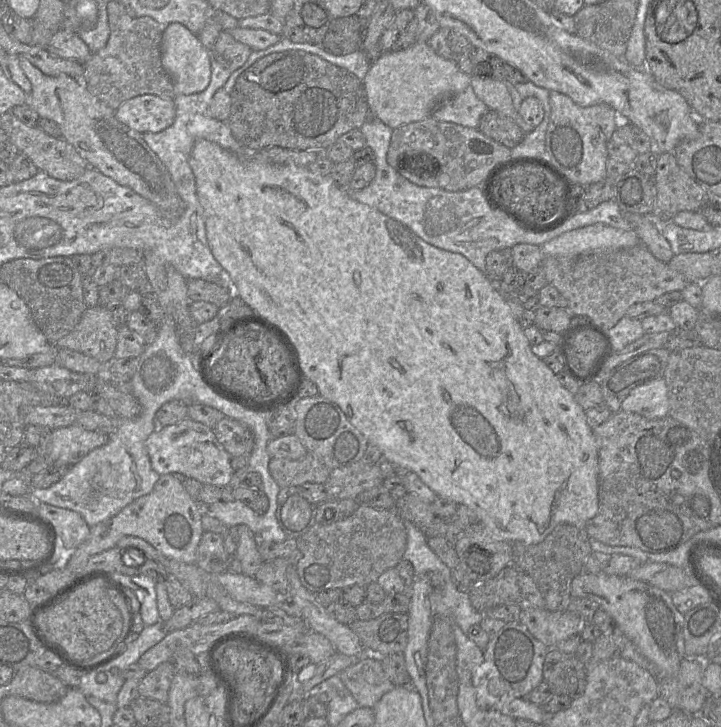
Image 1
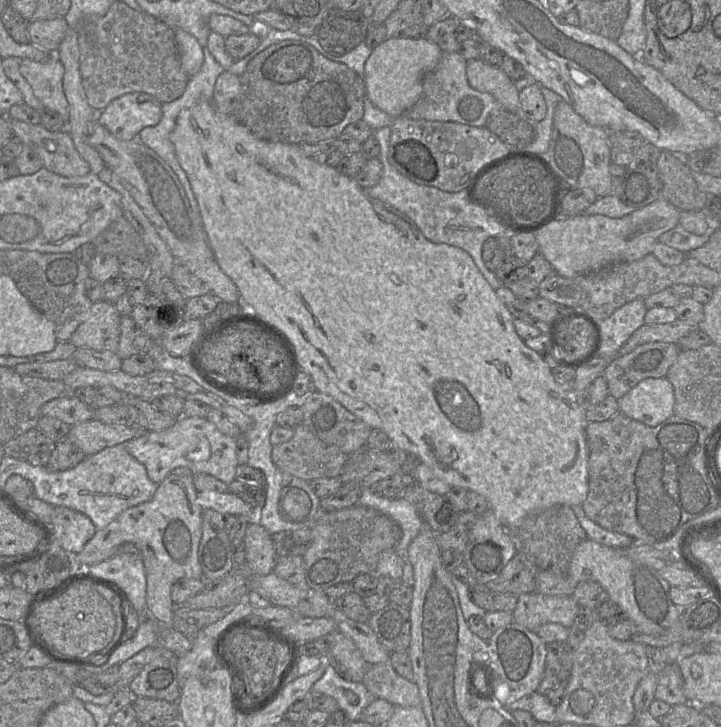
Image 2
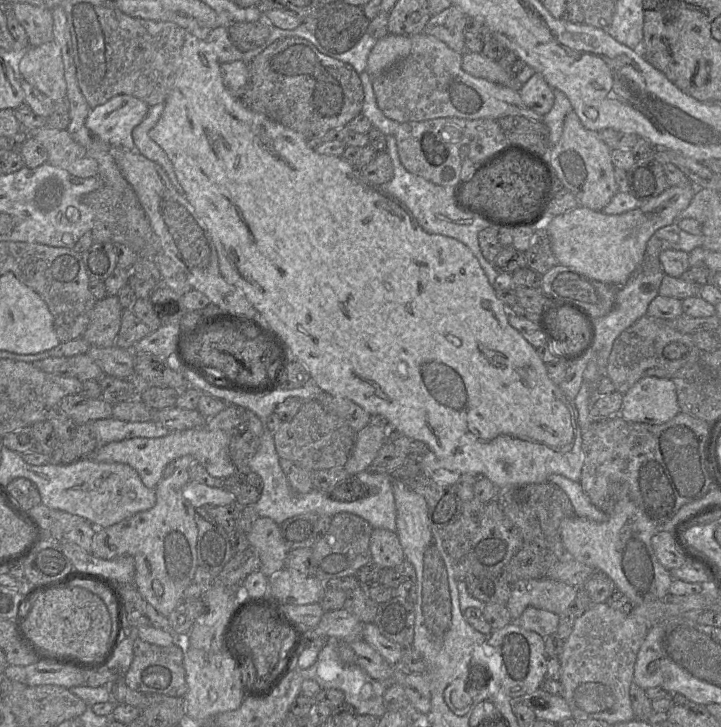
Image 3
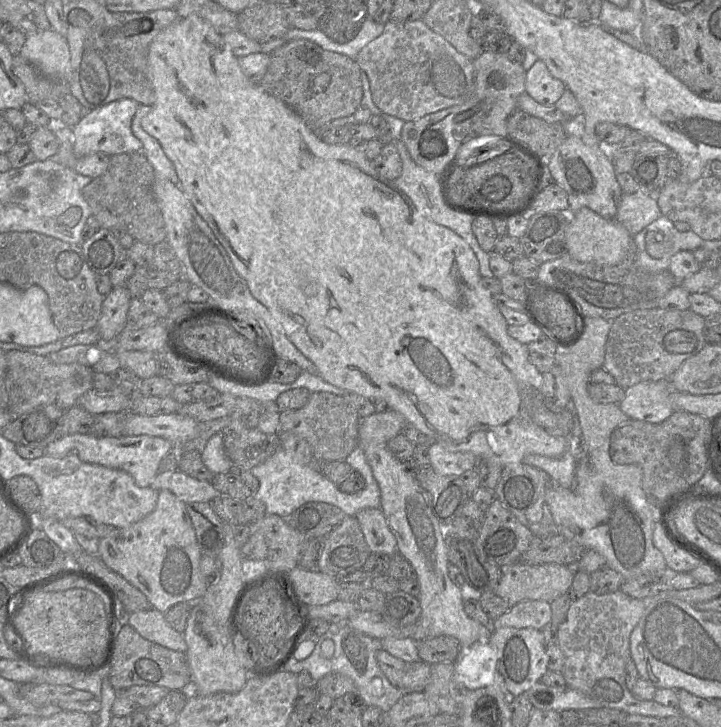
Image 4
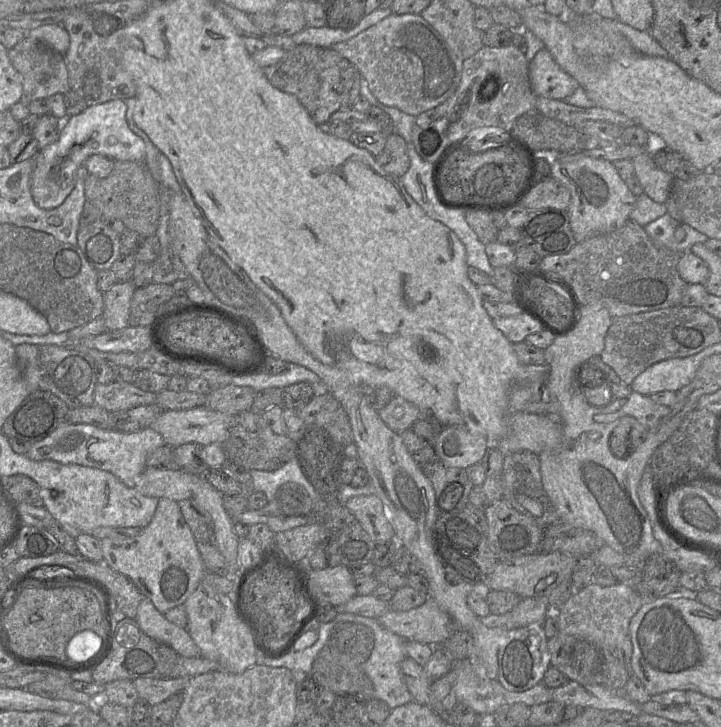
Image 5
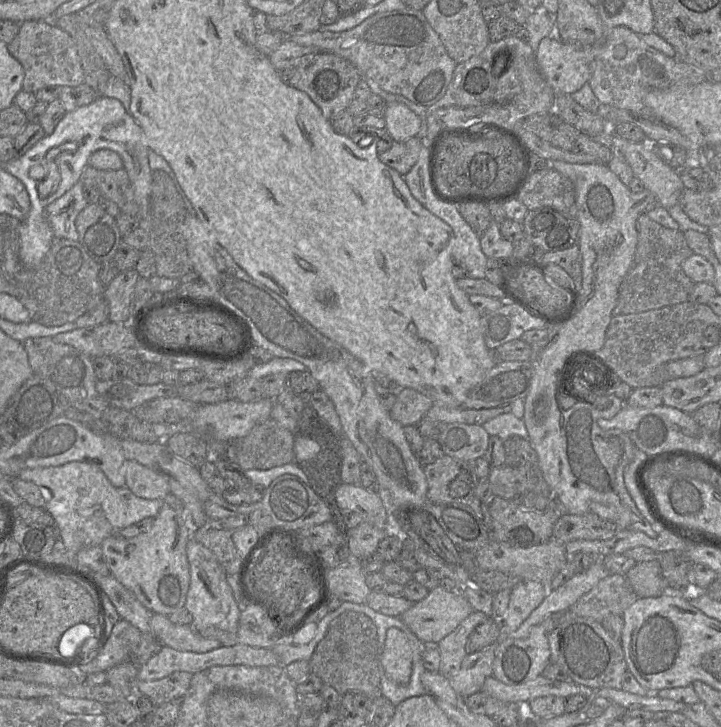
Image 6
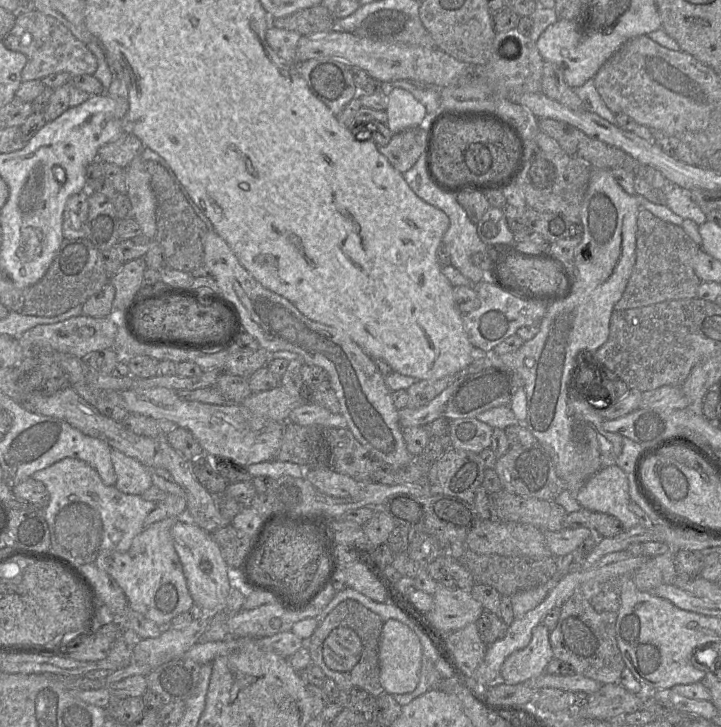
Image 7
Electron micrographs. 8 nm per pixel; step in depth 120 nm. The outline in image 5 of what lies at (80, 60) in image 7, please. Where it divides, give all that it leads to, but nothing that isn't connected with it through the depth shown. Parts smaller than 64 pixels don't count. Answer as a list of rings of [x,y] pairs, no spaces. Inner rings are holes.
[[[25,36],[8,50],[8,57],[13,67],[21,75],[24,100],[49,98],[57,93],[66,94],[71,89],[65,55],[47,48],[35,39]]]

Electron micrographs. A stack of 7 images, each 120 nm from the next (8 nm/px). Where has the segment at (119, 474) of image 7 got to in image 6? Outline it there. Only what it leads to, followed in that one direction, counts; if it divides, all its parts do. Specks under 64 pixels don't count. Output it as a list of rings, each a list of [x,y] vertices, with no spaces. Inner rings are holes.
[[[134,460],[123,463],[125,486],[144,499],[163,499],[170,493],[167,475],[146,467]]]

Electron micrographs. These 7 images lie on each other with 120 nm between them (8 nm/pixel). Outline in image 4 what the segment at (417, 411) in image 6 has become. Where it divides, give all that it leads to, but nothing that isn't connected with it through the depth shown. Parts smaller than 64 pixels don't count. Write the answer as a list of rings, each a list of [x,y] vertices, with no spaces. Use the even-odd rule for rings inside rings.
[[[393,409],[359,419],[358,447],[365,450],[370,444],[387,443],[407,425],[406,418]]]

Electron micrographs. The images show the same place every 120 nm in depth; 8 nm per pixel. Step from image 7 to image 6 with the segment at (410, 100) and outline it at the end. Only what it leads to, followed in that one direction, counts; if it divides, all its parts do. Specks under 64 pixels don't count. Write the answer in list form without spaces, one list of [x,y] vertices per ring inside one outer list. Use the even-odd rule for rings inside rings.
[[[387,102],[384,118],[386,130],[395,142],[403,142],[418,136],[421,128],[420,117],[401,102]]]

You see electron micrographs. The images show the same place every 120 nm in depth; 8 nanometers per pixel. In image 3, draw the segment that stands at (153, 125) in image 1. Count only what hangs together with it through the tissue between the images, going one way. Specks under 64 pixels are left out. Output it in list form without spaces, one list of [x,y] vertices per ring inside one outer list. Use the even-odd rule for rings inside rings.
[[[120,94],[91,109],[86,126],[112,148],[135,150],[133,129],[146,117],[149,105],[131,95]]]

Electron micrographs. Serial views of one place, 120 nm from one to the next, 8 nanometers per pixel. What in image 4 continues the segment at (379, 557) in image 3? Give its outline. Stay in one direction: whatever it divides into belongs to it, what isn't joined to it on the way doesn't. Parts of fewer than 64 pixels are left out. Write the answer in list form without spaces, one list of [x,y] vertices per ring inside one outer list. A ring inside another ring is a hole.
[[[365,508],[355,517],[372,553],[390,557],[397,553],[396,537],[381,508]]]

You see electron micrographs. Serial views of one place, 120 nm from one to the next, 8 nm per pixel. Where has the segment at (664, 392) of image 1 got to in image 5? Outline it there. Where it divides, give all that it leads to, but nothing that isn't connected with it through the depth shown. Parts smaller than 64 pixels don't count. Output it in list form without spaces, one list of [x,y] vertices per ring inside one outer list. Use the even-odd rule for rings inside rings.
[[[631,391],[629,397],[617,412],[609,415],[596,415],[594,420],[598,423],[605,423],[630,416],[635,418],[644,427],[654,428],[669,413],[669,407],[655,403],[647,395],[640,395]]]

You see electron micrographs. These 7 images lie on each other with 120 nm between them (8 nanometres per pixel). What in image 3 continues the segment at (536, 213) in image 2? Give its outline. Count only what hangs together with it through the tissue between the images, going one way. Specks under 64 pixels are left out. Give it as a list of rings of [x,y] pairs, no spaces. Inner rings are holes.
[[[513,152],[498,160],[488,168],[480,171],[471,179],[464,180],[455,188],[457,188],[459,192],[458,201],[460,205],[469,211],[473,211],[473,209],[482,209],[495,217],[508,219],[513,222],[526,222],[534,220],[544,208],[550,183],[550,174],[542,163]]]

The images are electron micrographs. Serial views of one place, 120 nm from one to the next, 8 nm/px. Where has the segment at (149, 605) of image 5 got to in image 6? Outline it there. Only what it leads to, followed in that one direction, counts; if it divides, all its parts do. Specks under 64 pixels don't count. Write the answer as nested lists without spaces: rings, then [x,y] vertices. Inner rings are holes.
[[[152,613],[149,623],[151,633],[175,650],[204,653],[222,646],[217,639],[202,637],[192,625],[174,624],[163,614]]]

